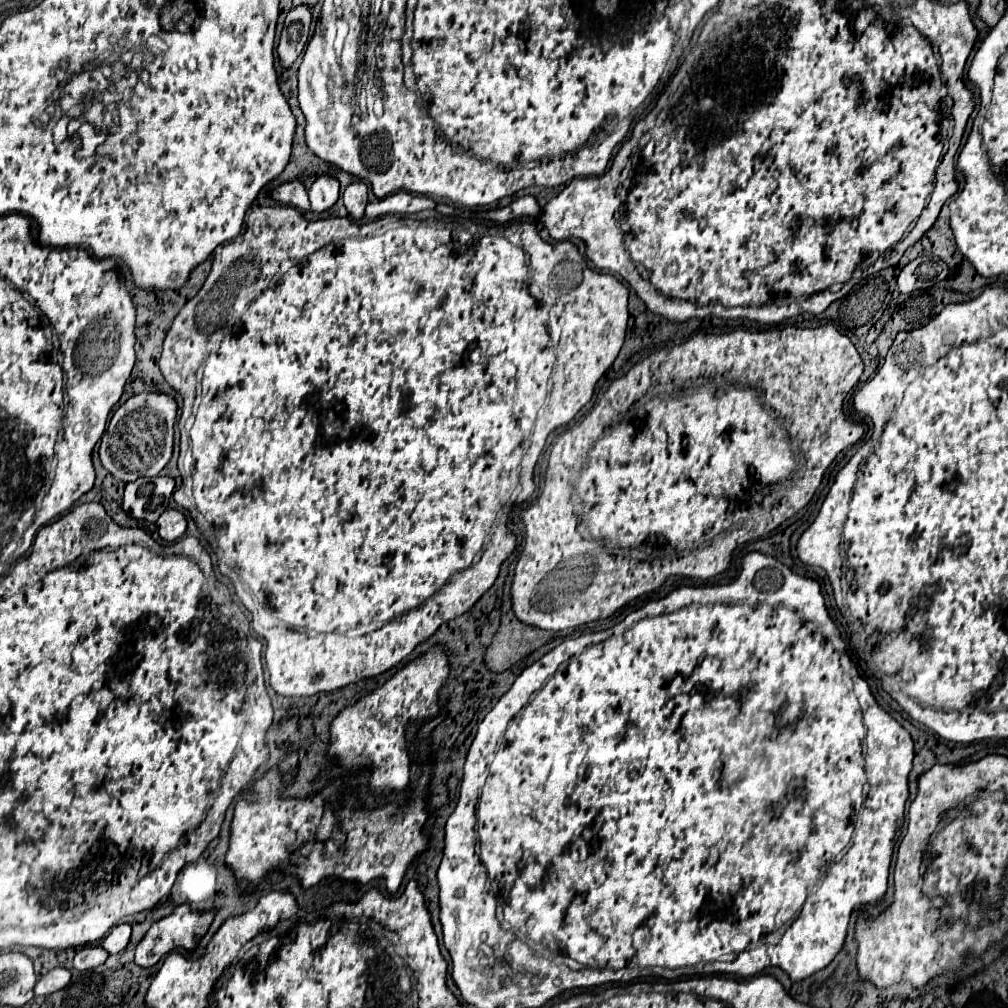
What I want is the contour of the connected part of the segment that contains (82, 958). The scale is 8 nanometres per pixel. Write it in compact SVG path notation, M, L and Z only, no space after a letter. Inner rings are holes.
M94 944L94 946L84 946L76 952L74 956L74 968L76 970L90 970L90 968L96 968L100 964L104 964L104 960L108 958L110 954L100 946L100 944Z

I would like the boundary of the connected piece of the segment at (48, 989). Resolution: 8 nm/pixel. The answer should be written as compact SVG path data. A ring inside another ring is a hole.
M54 968L46 976L42 976L36 984L36 996L52 994L60 988L64 988L70 982L70 970L68 968Z

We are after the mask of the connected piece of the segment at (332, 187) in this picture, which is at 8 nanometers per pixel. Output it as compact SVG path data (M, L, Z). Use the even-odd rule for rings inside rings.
M320 176L310 188L310 204L312 204L312 212L316 214L332 208L338 198L340 198L340 184L336 178Z

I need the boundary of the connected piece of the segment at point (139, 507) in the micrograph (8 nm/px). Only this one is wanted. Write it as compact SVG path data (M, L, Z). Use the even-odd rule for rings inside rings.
M170 476L128 482L124 490L122 508L136 520L156 522L160 514L168 508L168 502L174 494L174 486L176 482Z

